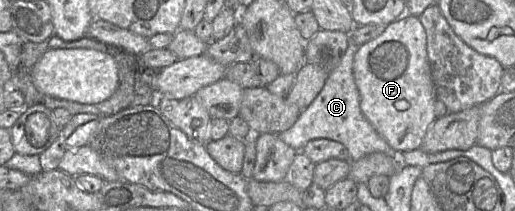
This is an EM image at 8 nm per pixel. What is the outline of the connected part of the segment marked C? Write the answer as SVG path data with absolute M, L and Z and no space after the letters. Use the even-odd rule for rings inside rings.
M349 41L345 54L339 64L328 74L322 90L313 102L301 111L291 128L278 134L279 138L288 146L301 151L311 140L329 139L340 142L347 148L350 155L349 161L357 161L374 152L398 157L398 153L378 134L361 111L360 94L353 74L354 56L359 47L353 41Z

